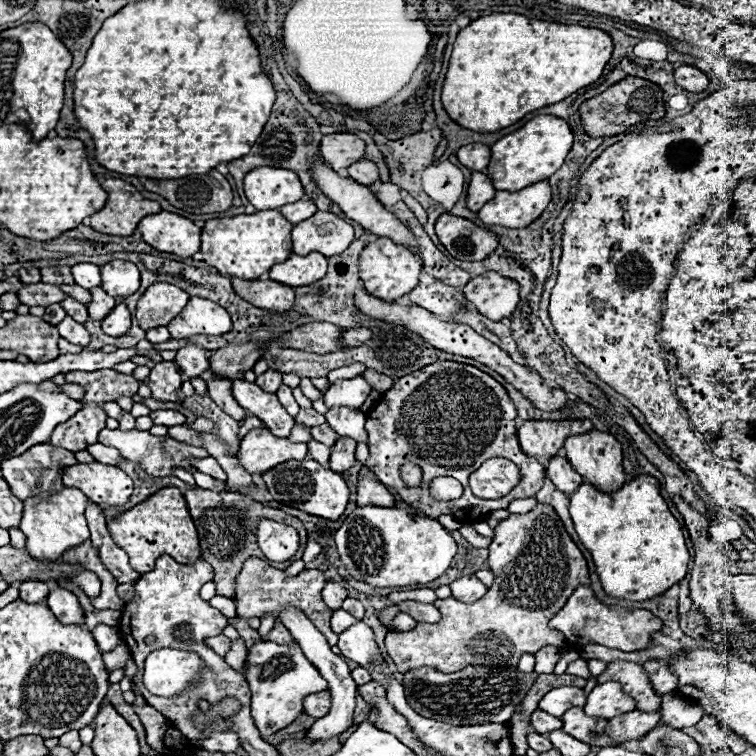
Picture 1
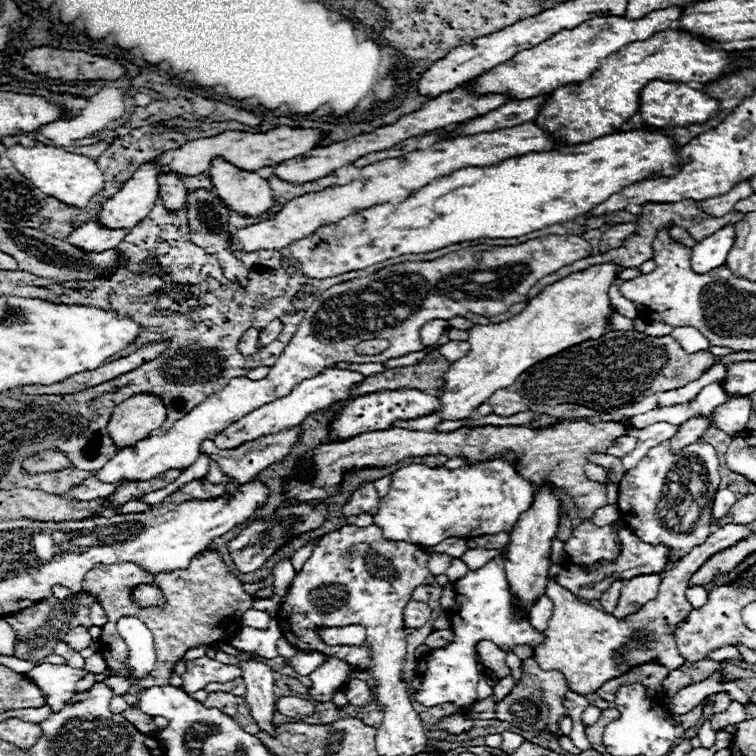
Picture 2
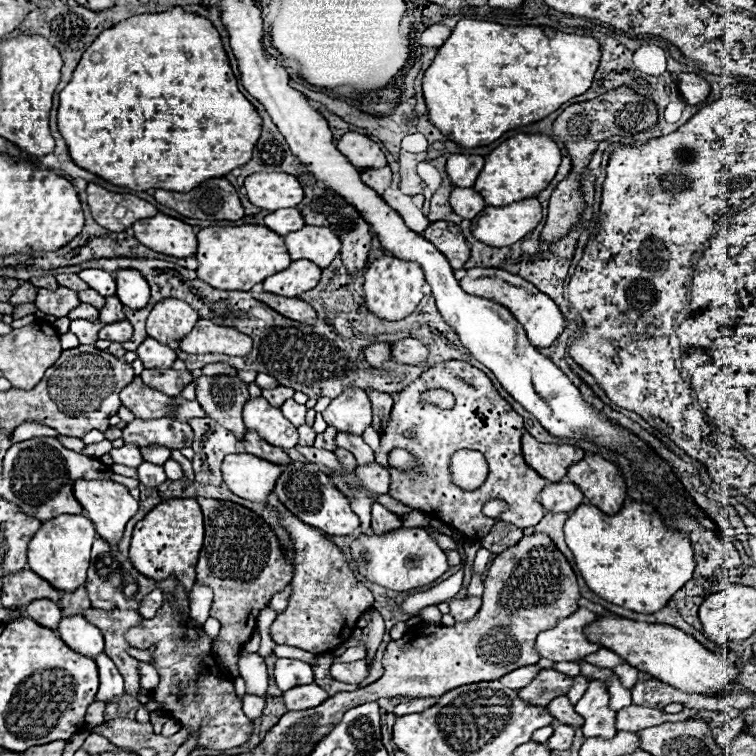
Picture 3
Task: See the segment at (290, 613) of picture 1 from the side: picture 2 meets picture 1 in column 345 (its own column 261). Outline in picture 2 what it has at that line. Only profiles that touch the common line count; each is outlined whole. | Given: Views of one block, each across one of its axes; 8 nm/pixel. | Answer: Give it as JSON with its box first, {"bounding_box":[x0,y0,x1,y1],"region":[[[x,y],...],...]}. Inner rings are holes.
{"bounding_box":[216,650,276,736],"region":[[[216,650],[216,660],[222,664],[240,664],[244,668],[244,684],[248,688],[244,700],[248,700],[248,708],[258,728],[270,736],[276,736],[274,726],[274,684],[276,676],[270,666],[260,660],[238,660],[230,654]]]}

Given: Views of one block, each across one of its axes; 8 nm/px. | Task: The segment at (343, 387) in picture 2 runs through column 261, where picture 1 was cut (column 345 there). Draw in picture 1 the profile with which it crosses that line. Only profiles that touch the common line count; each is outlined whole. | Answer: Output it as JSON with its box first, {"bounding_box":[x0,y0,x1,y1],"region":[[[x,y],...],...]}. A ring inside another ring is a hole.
{"bounding_box":[326,408,368,442],"region":[[[330,408],[326,412],[326,422],[334,428],[334,432],[338,436],[346,436],[352,438],[356,442],[366,442],[368,434],[366,434],[366,416],[362,412],[354,412],[350,408]]]}

